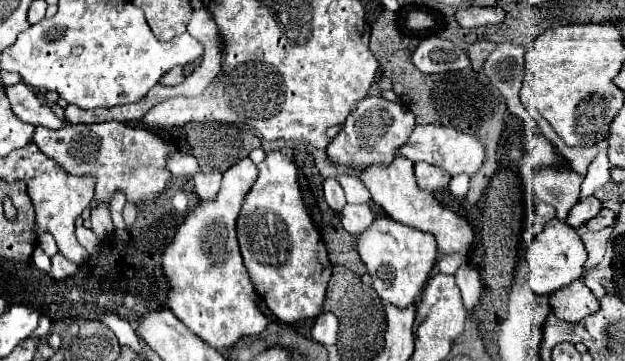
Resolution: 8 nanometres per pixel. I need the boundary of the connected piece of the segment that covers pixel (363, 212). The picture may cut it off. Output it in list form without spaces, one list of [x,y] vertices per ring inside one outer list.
[[[345,205],[341,211],[341,221],[343,221],[343,227],[347,229],[347,233],[357,237],[371,227],[375,217],[373,217],[369,205]]]

